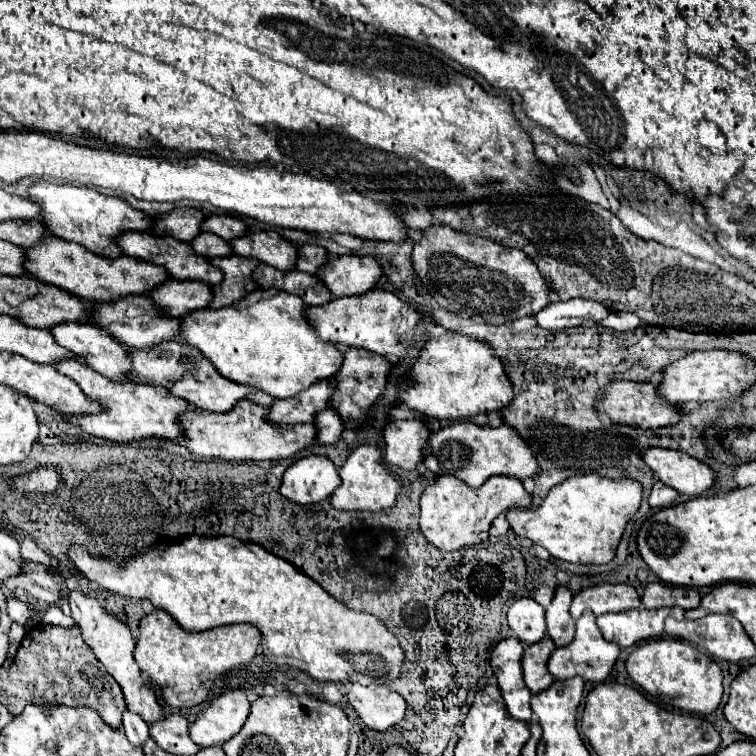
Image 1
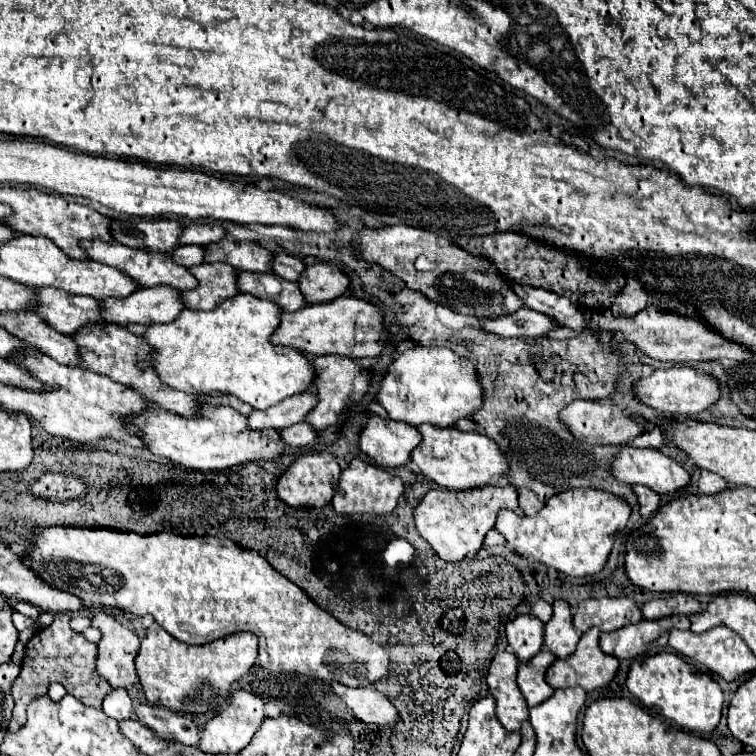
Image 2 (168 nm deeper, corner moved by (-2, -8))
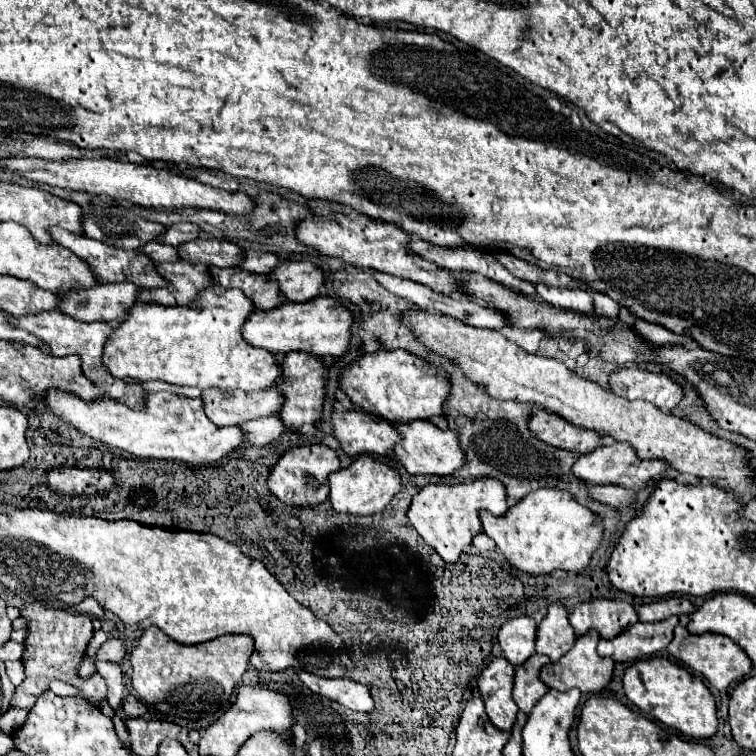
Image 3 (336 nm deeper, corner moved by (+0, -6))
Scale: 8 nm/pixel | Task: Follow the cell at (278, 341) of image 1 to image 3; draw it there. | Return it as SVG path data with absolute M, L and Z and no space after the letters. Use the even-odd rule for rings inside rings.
M218 284L204 290L200 300L188 306L160 306L138 302L132 308L130 318L118 324L114 336L108 340L104 348L104 364L112 372L112 376L134 378L140 382L162 380L176 386L196 386L200 390L206 388L220 388L222 392L244 390L248 394L272 388L282 378L282 366L278 358L264 348L250 346L242 336L244 324L248 322L252 312L254 304L244 292L236 288L224 288Z

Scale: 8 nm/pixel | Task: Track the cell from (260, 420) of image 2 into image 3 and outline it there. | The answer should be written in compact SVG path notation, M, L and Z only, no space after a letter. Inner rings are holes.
M278 388L260 390L256 394L220 394L220 390L204 390L202 400L208 418L216 426L232 426L262 416L278 416L284 406L284 394Z

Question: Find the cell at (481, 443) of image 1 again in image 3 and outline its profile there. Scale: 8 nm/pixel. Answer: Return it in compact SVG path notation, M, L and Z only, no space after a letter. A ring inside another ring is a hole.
M416 420L408 424L398 424L396 430L402 434L402 442L394 446L400 462L410 474L436 474L436 476L452 476L466 464L466 454L460 446L458 434L454 430L440 430L428 420Z

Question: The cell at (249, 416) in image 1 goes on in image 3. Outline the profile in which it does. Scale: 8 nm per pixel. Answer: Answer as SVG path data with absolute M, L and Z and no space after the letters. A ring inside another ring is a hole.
M50 392L46 398L48 408L52 408L62 420L72 424L76 430L106 442L112 448L120 448L138 458L154 460L176 460L188 466L208 466L220 462L224 456L236 452L244 446L244 434L240 426L220 428L208 420L204 412L204 402L200 398L184 398L172 392L154 392L148 396L144 410L136 412L124 404L110 398L84 402L66 392Z

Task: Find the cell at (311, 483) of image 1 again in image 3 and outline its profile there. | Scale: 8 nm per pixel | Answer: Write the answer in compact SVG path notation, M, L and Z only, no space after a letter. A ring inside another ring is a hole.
M312 444L312 446L300 446L294 450L288 450L278 464L272 468L268 476L268 488L270 492L284 504L294 506L314 506L328 500L328 474L340 470L340 462L334 450L330 450L324 444Z

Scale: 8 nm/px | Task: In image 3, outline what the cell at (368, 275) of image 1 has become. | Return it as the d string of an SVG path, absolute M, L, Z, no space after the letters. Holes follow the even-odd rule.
M284 260L272 272L272 278L278 280L280 290L286 300L304 302L320 294L326 278L324 272L312 262L290 262Z

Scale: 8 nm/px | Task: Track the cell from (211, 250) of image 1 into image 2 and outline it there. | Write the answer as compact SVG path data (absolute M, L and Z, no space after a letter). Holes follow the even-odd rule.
M178 246L174 248L174 252L170 252L170 258L174 260L174 264L182 264L184 268L202 264L202 246Z

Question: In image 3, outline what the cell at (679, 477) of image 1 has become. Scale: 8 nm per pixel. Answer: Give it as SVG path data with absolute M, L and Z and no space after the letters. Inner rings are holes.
M616 442L616 444L600 446L598 450L580 456L572 470L584 482L592 482L592 484L620 484L620 486L626 486L626 488L638 492L638 490L644 490L646 486L650 486L654 480L658 480L664 474L666 468L668 468L668 462L664 462L662 458L652 458L652 460L640 458L632 450L632 446L628 446L626 442Z

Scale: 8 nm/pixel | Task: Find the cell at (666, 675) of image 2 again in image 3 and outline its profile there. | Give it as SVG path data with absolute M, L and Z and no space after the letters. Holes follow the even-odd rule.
M654 656L646 660L636 660L632 666L628 666L624 672L624 692L626 698L644 714L650 714L658 722L686 736L710 738L718 728L716 702L708 686L702 682L702 678L694 676L668 658Z

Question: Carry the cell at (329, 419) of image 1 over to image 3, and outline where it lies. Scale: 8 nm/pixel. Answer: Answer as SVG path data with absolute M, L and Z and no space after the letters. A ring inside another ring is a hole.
M260 418L260 420L252 420L252 422L244 422L240 428L244 432L246 446L270 444L270 442L278 440L282 436L282 432L286 430L286 426L282 424L280 418Z

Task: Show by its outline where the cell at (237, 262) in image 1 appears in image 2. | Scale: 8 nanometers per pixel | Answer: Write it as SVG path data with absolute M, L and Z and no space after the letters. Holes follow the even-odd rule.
M204 262L188 268L188 272L198 280L198 288L180 292L180 300L190 310L212 310L220 304L220 300L238 294L236 274L230 264Z

